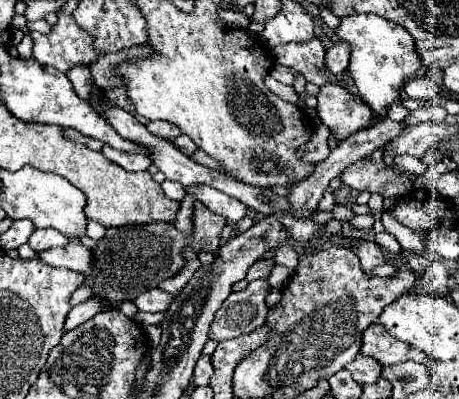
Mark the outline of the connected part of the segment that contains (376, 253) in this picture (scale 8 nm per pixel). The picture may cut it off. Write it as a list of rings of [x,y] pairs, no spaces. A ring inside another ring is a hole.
[[[362,241],[362,243],[358,243],[356,247],[354,247],[354,253],[360,257],[360,263],[362,263],[362,269],[372,269],[372,267],[376,267],[376,265],[380,265],[380,263],[384,263],[384,253],[382,253],[382,249],[376,245],[376,243],[372,243],[372,241]]]

